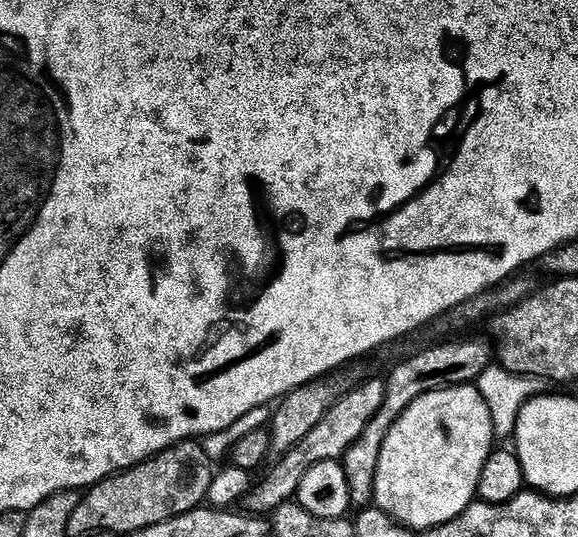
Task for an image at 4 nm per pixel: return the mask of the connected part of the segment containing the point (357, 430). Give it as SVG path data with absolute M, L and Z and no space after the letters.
M379 378L379 380L366 381L362 387L348 393L344 398L339 397L335 401L332 410L326 412L321 422L296 447L281 455L280 464L275 468L274 472L268 473L263 478L262 485L259 488L257 485L249 493L249 511L254 514L270 514L282 504L293 501L304 474L312 466L322 461L339 461L343 454L351 448L352 443L360 438L364 432L364 427L368 426L368 422L372 420L373 415L383 405L385 393L386 383Z

